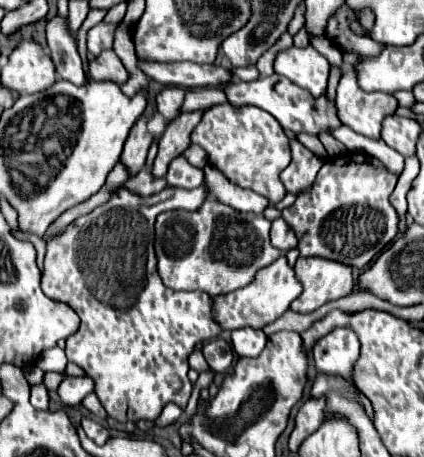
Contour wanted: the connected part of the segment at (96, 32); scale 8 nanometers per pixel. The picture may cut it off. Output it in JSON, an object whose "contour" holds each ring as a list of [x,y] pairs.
{"contour":[[[97,24],[87,32],[87,52],[93,56],[99,56],[103,50],[109,50],[113,46],[113,32],[115,24]]]}

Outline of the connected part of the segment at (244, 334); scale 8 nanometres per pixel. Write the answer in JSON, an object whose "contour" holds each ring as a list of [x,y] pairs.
{"contour":[[[239,328],[231,334],[231,348],[237,356],[257,356],[265,348],[267,336],[255,328]]]}

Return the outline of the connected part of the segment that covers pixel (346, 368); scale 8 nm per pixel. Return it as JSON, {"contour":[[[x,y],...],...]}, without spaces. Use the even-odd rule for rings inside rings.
{"contour":[[[337,328],[331,334],[323,336],[311,350],[315,368],[319,374],[339,376],[347,382],[353,382],[355,362],[359,358],[359,342],[353,330]]]}

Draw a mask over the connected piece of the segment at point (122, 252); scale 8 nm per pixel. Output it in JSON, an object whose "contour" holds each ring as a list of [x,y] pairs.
{"contour":[[[199,186],[197,190],[165,188],[159,194],[151,196],[139,196],[127,188],[121,188],[113,194],[109,202],[77,218],[61,234],[47,240],[41,272],[41,290],[49,298],[69,304],[81,318],[79,330],[67,338],[65,348],[67,360],[81,366],[85,374],[95,380],[95,394],[101,406],[111,418],[123,424],[137,420],[153,422],[167,402],[173,402],[185,410],[189,396],[193,392],[193,384],[187,378],[189,370],[187,356],[195,350],[199,342],[215,340],[221,334],[219,326],[209,318],[211,296],[205,292],[175,292],[163,286],[157,274],[157,258],[153,250],[155,238],[153,224],[157,214],[167,210],[197,210],[205,200],[207,194],[203,186]]]}

